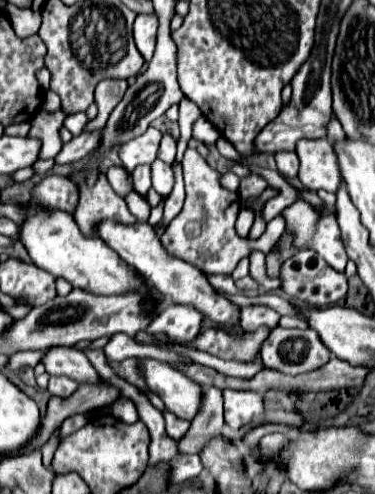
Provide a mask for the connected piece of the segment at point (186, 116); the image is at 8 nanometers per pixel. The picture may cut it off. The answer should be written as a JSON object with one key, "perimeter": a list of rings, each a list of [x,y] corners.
{"perimeter":[[[181,100],[179,102],[179,128],[181,128],[181,138],[177,141],[176,160],[181,163],[188,142],[191,140],[191,126],[193,122],[201,116],[201,110],[197,108],[195,102],[191,100]]]}

